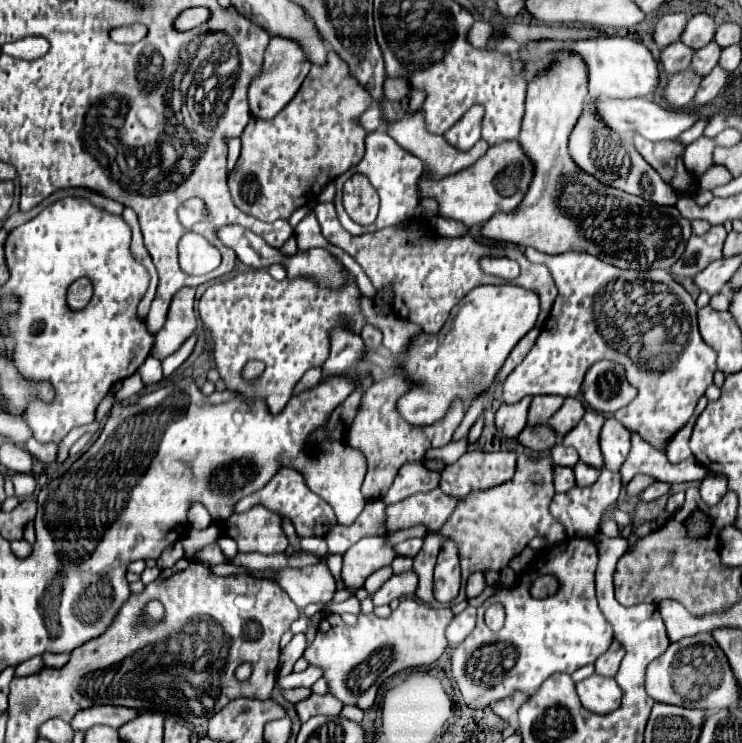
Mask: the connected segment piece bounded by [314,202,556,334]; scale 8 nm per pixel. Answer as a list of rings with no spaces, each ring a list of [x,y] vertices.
[[[320,202],[314,208],[314,214],[320,222],[322,234],[342,250],[346,250],[366,272],[370,282],[378,290],[394,290],[394,314],[418,324],[424,332],[438,332],[448,316],[450,310],[466,296],[468,290],[480,284],[502,284],[504,280],[498,276],[488,276],[480,268],[480,258],[496,256],[496,258],[510,258],[520,264],[520,276],[512,280],[512,284],[532,290],[540,298],[540,310],[550,310],[556,298],[556,286],[552,284],[552,276],[548,268],[542,264],[532,264],[524,256],[524,252],[516,246],[482,246],[472,236],[464,238],[434,238],[428,232],[416,232],[420,238],[408,238],[404,228],[392,226],[370,236],[352,236],[340,228],[336,210],[332,202]]]

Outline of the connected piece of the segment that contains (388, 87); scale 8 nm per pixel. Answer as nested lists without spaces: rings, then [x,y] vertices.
[[[388,78],[384,84],[384,94],[392,100],[402,100],[410,92],[410,84],[406,78]]]

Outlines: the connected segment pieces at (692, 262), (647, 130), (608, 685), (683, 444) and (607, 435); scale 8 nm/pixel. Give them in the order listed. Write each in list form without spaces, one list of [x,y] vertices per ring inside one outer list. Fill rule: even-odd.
[[[712,226],[706,234],[696,236],[692,234],[682,256],[676,260],[676,264],[670,268],[674,276],[680,278],[694,278],[698,272],[702,272],[712,260],[722,258],[722,244],[726,240],[724,226]]]
[[[630,98],[630,100],[596,100],[594,104],[596,116],[608,126],[610,130],[618,132],[620,136],[634,136],[636,132],[644,136],[646,140],[660,142],[660,140],[674,140],[678,138],[684,130],[688,130],[698,116],[688,114],[688,112],[678,112],[678,110],[668,110],[650,98]]]
[[[592,674],[590,678],[578,682],[576,690],[582,706],[594,714],[608,714],[620,708],[622,690],[614,678]]]
[[[692,416],[692,420],[672,438],[672,444],[668,444],[666,456],[668,456],[668,460],[670,460],[672,464],[678,464],[678,462],[682,462],[682,460],[686,460],[686,458],[692,456],[692,452],[690,452],[690,448],[688,448],[688,440],[690,440],[694,422],[696,422],[696,418]]]
[[[612,416],[606,418],[600,432],[600,448],[604,454],[604,468],[616,472],[630,452],[630,432]]]

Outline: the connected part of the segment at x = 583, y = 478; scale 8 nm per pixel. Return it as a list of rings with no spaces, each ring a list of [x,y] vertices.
[[[578,462],[578,464],[574,466],[574,474],[576,474],[576,484],[578,484],[578,486],[590,486],[590,484],[594,484],[594,482],[598,480],[600,470],[594,468],[594,466],[590,466],[590,464]]]

